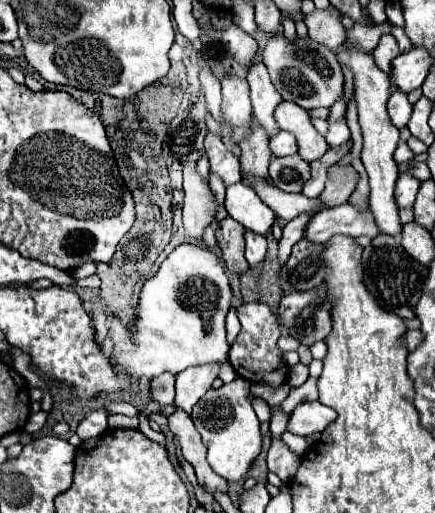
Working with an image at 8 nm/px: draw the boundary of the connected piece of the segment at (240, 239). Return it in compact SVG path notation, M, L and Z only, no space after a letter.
M230 216L224 218L216 230L216 240L222 250L222 260L226 262L226 268L236 274L242 274L248 270L248 264L244 258L244 230L246 228L236 220L232 220Z

